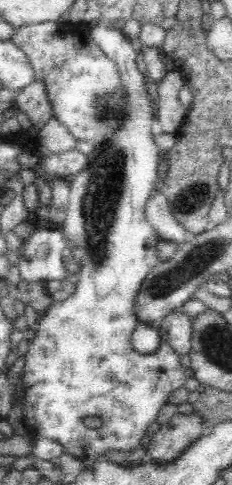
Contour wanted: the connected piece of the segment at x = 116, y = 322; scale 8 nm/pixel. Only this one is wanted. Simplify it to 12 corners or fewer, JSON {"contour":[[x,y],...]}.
{"contour":[[105,20],[124,119],[74,176],[73,295],[24,355],[22,413],[90,467],[143,446],[187,378],[139,354],[160,263],[153,103]]}

